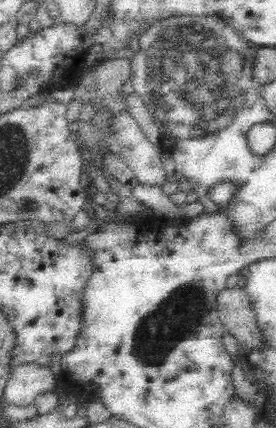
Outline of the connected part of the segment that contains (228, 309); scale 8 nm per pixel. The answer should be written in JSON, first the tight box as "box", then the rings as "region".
{"box":[215,286,258,345],"region":[[[224,286],[216,294],[215,312],[240,345],[258,345],[258,330],[246,290]]]}

